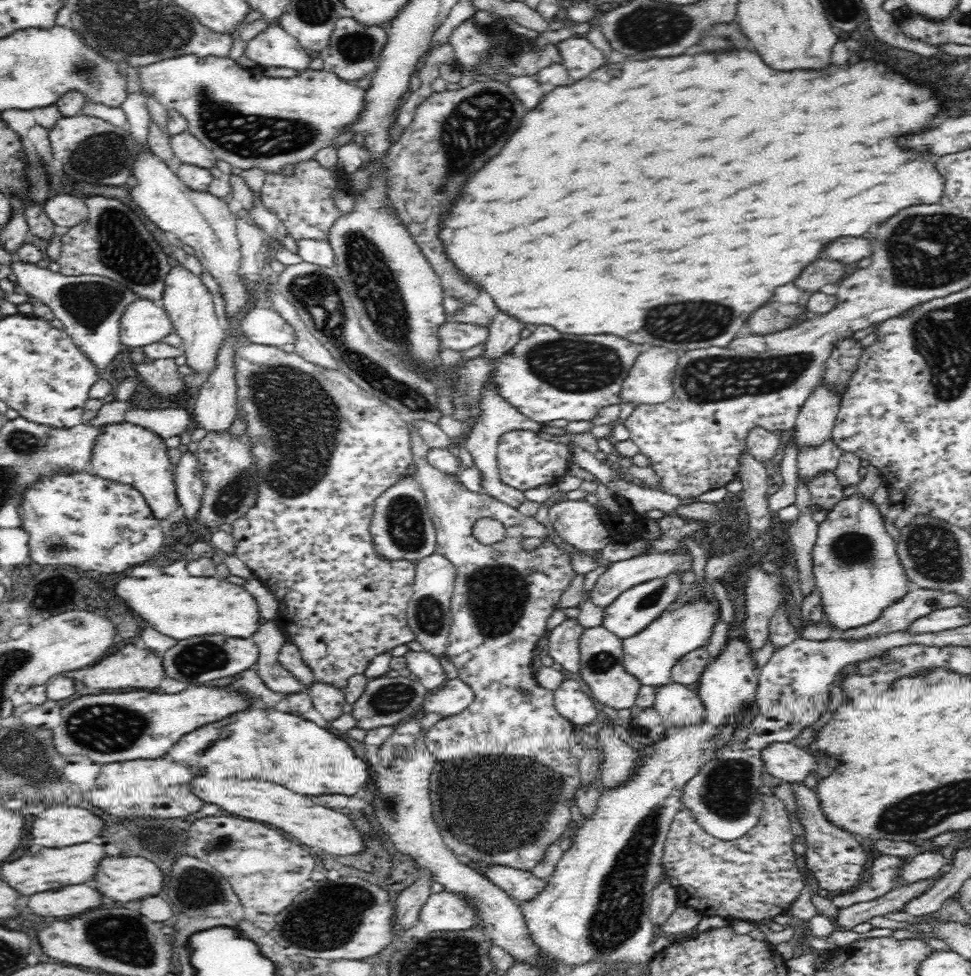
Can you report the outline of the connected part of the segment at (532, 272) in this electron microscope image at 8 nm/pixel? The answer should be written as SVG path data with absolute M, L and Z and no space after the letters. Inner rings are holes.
M734 50L734 52L716 52L716 54L696 54L696 56L652 58L648 62L628 60L624 64L606 64L606 66L594 70L594 74L590 74L588 78L584 78L572 86L554 88L552 92L548 92L542 98L542 104L538 104L538 108L526 112L526 118L522 118L522 130L518 130L518 134L514 134L514 138L510 138L510 142L506 142L506 150L502 150L502 154L498 158L494 158L494 162L490 162L490 166L486 166L486 170L482 170L482 174L478 174L478 178L474 178L474 182L470 182L470 198L472 200L464 198L462 206L458 206L458 214L454 214L454 218L450 218L450 226L446 226L446 246L450 246L450 258L454 258L454 262L458 262L458 270L462 270L462 274L470 274L470 278L482 278L482 282L486 282L486 292L494 298L498 310L514 316L516 320L520 320L524 324L534 324L534 326L548 324L548 326L554 326L556 330L562 330L568 334L578 334L578 336L608 332L608 334L618 334L620 338L628 339L629 342L644 347L681 347L685 351L704 349L710 346L726 347L734 341L736 334L740 332L740 326L750 318L750 314L760 304L764 304L768 298L774 296L774 288L792 282L802 272L804 266L808 266L810 262L814 262L820 256L822 248L828 242L832 242L840 236L862 236L870 226L886 222L888 218L892 218L894 214L898 214L900 210L904 210L912 204L934 204L942 198L944 179L936 172L936 166L930 162L932 156L918 154L918 152L906 152L896 146L898 136L910 134L910 132L922 132L926 126L930 126L930 120L942 108L940 104L944 104L944 100L938 96L934 98L934 94L936 94L934 88L920 84L920 82L912 82L900 74L890 74L886 70L886 64L876 64L872 60L852 64L846 70L842 70L838 66L830 66L822 72L808 72L808 70L776 72L770 66L766 66L756 52ZM660 322L664 322L668 330L658 330Z

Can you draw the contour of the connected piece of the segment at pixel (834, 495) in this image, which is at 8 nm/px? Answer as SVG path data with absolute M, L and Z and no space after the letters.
M822 470L812 480L808 480L811 501L818 509L831 509L844 497L845 487L836 476L835 470Z

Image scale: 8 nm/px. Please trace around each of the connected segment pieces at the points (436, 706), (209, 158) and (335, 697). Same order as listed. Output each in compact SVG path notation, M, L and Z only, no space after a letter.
M458 678L446 680L434 690L426 690L422 707L424 714L434 712L445 719L460 714L474 700L474 691Z
M187 130L171 135L169 144L173 154L178 156L183 163L208 169L216 164L217 158L214 153Z
M314 681L306 686L306 691L312 699L313 707L327 721L338 718L344 706L344 693L338 687L328 683Z

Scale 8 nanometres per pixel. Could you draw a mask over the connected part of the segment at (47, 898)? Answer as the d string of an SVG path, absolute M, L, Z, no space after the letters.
M76 884L62 890L46 890L46 894L32 894L28 907L38 916L76 916L102 904L102 896L94 888Z

